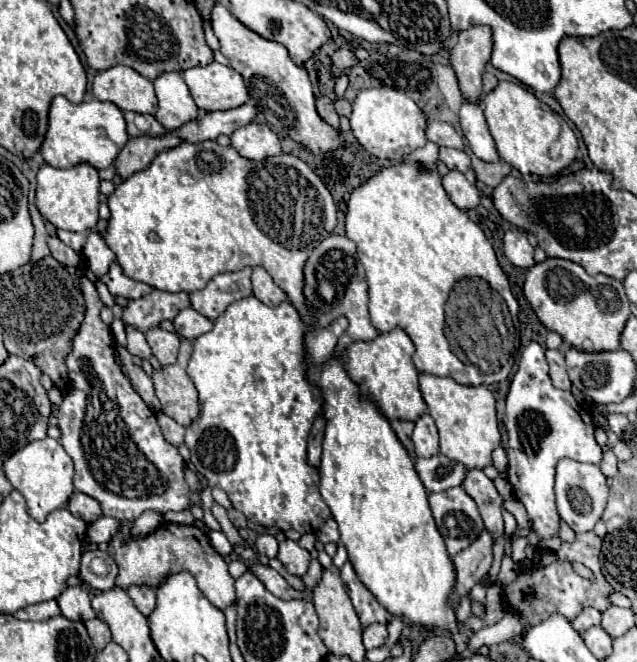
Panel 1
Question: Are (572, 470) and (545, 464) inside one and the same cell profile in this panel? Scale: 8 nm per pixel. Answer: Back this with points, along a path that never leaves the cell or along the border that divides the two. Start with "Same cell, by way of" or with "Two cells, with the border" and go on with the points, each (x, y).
Two cells, with the border (561, 521), (556, 509), (554, 495), (557, 464), (565, 458), (570, 458), (582, 463), (599, 465)

